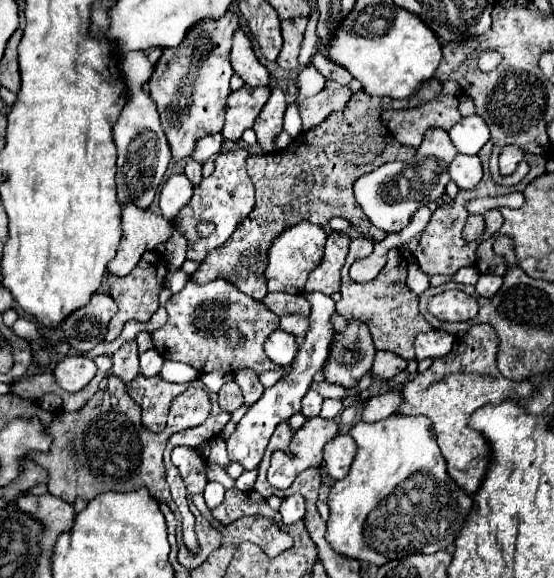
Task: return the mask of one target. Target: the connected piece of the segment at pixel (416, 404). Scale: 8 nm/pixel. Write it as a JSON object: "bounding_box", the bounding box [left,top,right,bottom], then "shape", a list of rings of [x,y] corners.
{"bounding_box":[399,325,535,495],"shape":[[[475,325],[461,339],[457,337],[449,355],[433,361],[425,373],[419,373],[415,379],[403,383],[403,403],[399,413],[427,415],[433,421],[439,449],[447,459],[449,475],[469,495],[481,487],[493,455],[489,441],[467,425],[469,417],[475,413],[475,409],[487,403],[501,403],[509,399],[523,401],[531,399],[535,391],[533,384],[527,380],[515,382],[501,377],[497,369],[497,347],[499,337],[495,329],[491,325]]]}

